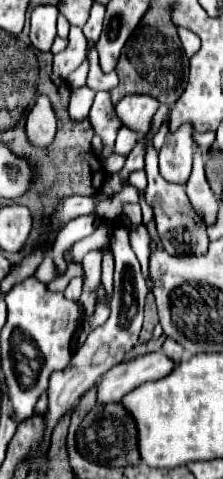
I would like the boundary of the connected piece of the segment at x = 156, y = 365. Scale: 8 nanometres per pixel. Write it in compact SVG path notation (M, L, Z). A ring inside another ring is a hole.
M150 353L140 355L132 361L120 363L112 367L98 383L98 401L100 403L112 403L120 401L124 395L128 395L132 389L140 387L146 381L154 381L160 377L166 377L174 369L174 363L162 353Z

